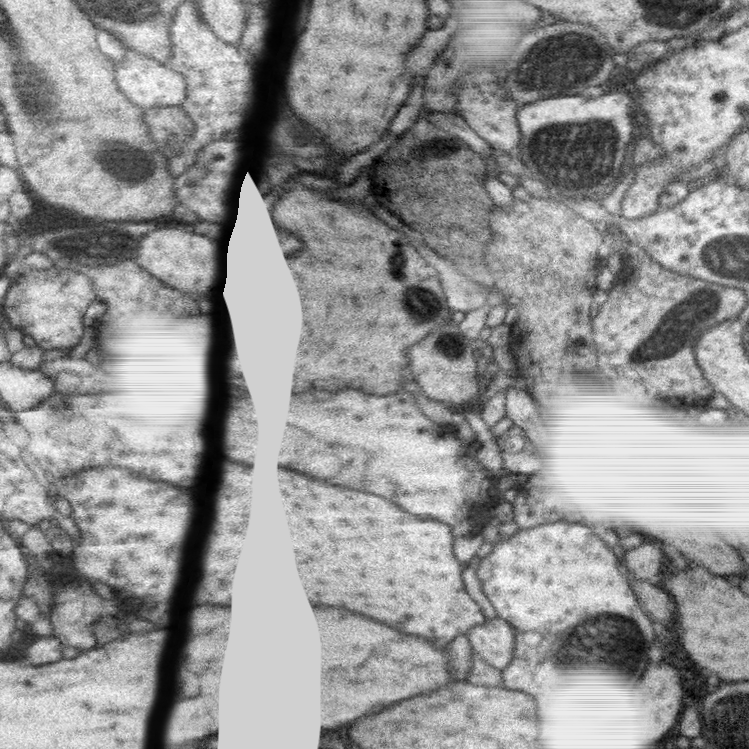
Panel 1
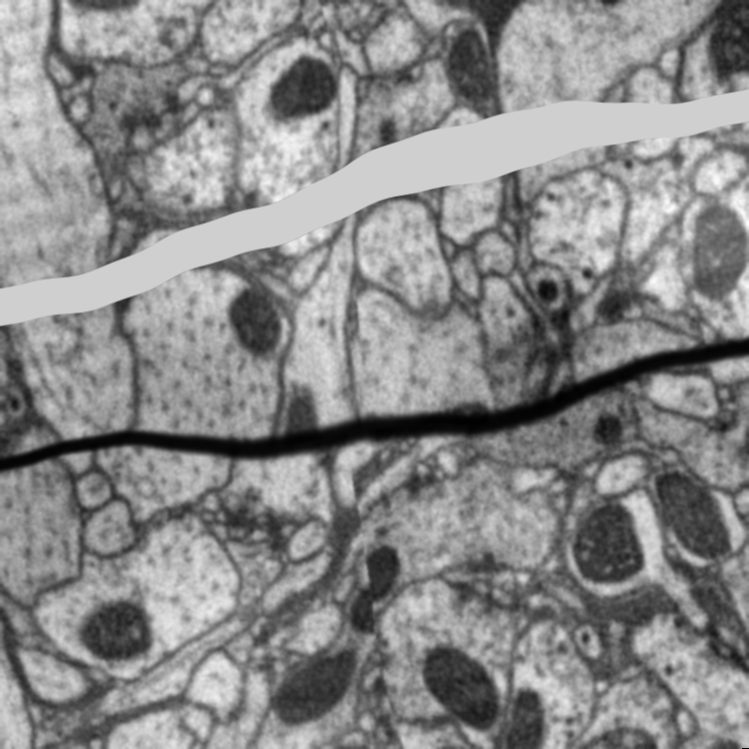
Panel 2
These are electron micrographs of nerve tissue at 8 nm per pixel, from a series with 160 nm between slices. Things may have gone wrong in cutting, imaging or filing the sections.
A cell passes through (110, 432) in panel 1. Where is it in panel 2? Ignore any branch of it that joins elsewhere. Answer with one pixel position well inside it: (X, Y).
(287, 109)

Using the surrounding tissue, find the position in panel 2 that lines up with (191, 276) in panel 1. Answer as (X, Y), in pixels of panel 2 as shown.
(470, 209)

